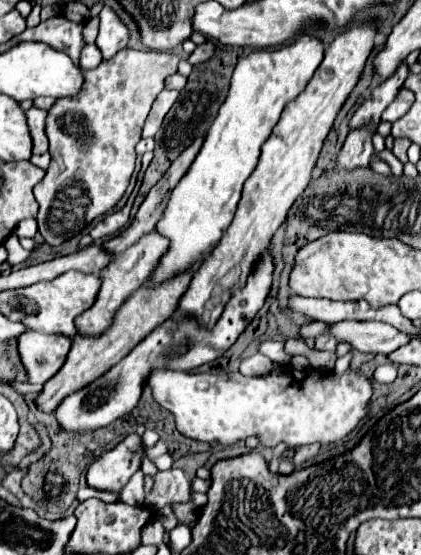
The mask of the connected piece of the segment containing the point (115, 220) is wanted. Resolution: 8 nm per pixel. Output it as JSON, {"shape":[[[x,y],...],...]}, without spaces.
{"shape":[[[123,206],[121,210],[105,216],[89,234],[93,240],[99,240],[99,238],[105,238],[105,236],[113,236],[115,232],[119,232],[127,220],[129,220],[129,212],[131,212],[131,206]]]}

